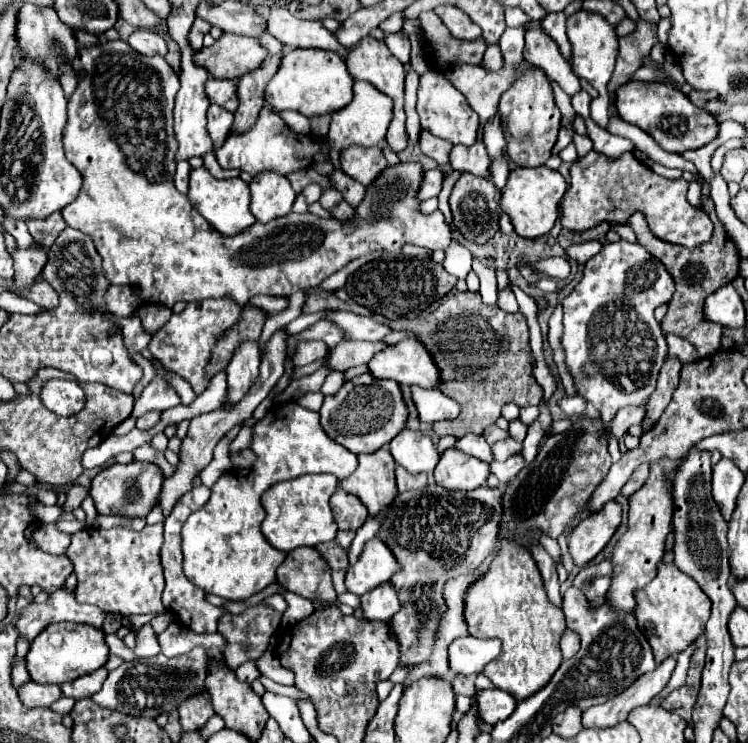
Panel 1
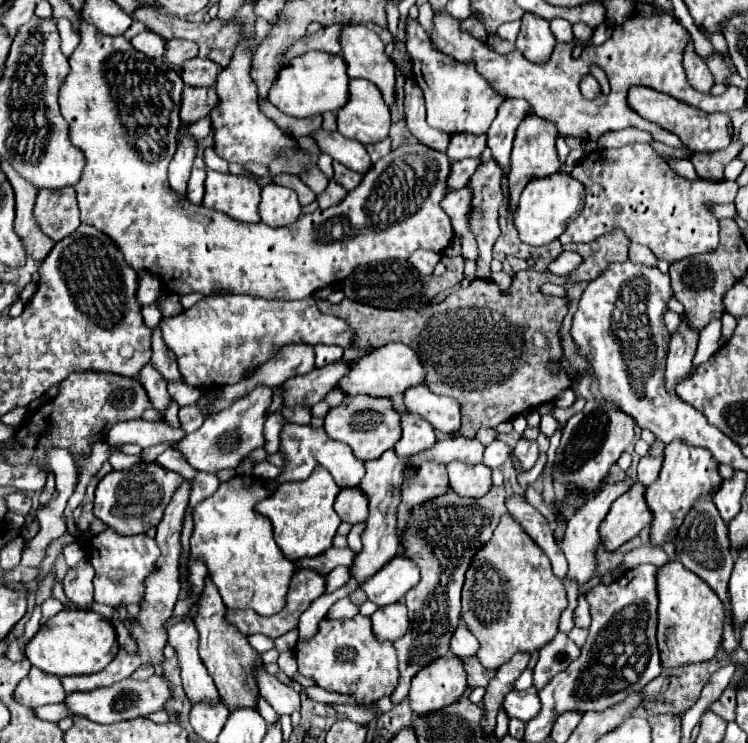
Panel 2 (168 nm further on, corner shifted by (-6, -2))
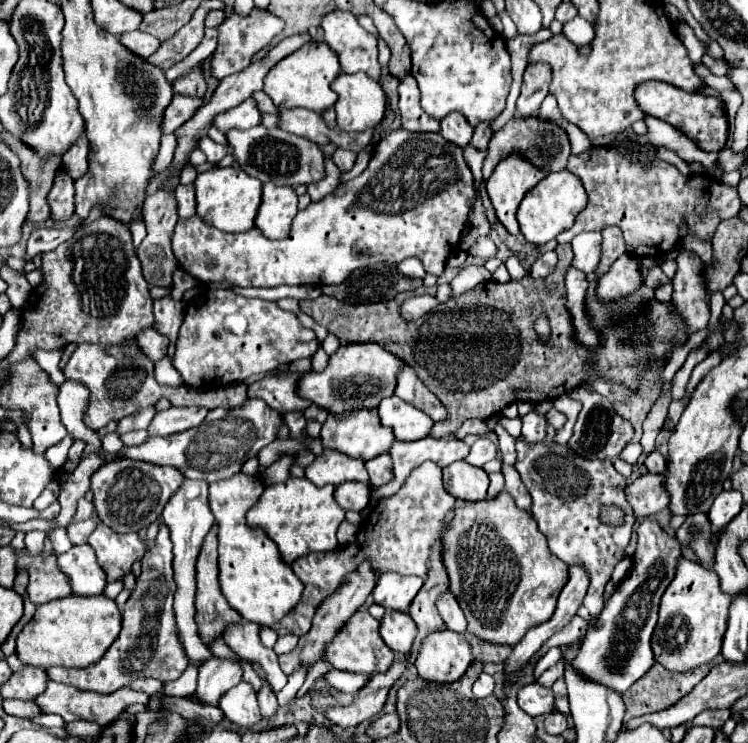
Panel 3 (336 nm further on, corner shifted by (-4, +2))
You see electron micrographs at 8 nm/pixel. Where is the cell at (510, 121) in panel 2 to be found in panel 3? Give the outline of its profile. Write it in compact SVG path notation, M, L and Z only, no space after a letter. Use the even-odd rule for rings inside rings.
M537 63L529 67L523 75L521 95L515 103L515 115L533 117L539 111L541 101L547 97L547 93L549 93L549 67Z

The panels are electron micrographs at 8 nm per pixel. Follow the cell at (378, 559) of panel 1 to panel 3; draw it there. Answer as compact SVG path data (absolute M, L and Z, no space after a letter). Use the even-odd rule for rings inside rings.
M393 571L381 573L377 577L377 585L373 589L373 597L377 605L395 611L407 611L413 597L419 593L423 585L421 577L405 577Z

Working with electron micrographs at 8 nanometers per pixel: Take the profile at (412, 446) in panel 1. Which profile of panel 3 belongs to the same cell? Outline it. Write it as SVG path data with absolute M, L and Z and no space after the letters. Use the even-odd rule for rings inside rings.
M397 395L387 397L377 407L381 423L391 427L397 441L419 441L429 437L435 421L421 409L405 403Z

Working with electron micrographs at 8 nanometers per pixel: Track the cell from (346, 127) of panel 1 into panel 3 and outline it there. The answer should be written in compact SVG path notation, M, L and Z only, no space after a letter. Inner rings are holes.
M341 73L333 81L339 101L335 103L337 127L343 131L373 129L385 115L385 93L379 81L365 73Z

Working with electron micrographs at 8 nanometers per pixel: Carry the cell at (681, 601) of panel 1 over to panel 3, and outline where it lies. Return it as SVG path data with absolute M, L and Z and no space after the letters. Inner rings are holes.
M681 557L675 577L661 597L659 621L651 639L655 661L669 671L689 671L713 661L721 651L729 603L731 597L721 591L715 571Z

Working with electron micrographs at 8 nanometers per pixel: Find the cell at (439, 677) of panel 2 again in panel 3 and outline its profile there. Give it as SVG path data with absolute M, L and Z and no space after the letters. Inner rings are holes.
M439 631L425 637L415 667L423 681L453 683L471 665L471 647L463 635Z

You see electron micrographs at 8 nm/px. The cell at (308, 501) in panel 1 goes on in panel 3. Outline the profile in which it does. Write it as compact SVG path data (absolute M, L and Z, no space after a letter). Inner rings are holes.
M289 477L283 483L269 485L261 499L249 509L247 523L253 527L263 527L265 533L277 543L285 563L293 563L301 555L315 551L331 551L337 547L335 531L345 519L345 511L333 499L335 485L317 487L309 479Z

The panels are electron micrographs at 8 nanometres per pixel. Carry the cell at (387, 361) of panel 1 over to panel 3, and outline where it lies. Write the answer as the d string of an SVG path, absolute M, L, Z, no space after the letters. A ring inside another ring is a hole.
M351 343L341 345L329 359L329 365L321 373L305 373L301 379L301 395L311 399L315 405L325 407L329 413L345 413L355 409L373 409L381 399L391 397L397 387L397 375L405 361L385 351L377 343Z

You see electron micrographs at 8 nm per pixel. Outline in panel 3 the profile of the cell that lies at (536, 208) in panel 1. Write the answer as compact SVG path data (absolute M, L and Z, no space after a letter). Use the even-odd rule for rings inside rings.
M563 169L557 173L549 173L545 179L541 179L521 201L517 211L517 221L521 227L523 237L533 245L543 245L551 239L555 239L557 233L569 229L577 217L579 211L583 211L587 205L587 193L583 189L583 183L577 175Z

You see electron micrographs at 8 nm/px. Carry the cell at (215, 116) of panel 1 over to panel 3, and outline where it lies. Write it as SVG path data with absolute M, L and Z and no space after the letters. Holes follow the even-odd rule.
M165 133L165 135L161 137L161 151L159 151L159 155L157 155L157 173L161 173L161 171L171 163L173 153L175 153L175 149L177 149L177 141L179 141L177 133Z

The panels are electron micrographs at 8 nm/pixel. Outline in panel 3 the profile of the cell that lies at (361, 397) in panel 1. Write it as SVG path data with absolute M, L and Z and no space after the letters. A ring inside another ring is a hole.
M359 409L359 411L351 411L351 413L341 413L341 415L329 415L321 429L321 441L323 441L323 447L339 449L339 451L347 453L349 457L369 461L369 459L385 453L395 439L393 439L391 427L381 425L377 409Z

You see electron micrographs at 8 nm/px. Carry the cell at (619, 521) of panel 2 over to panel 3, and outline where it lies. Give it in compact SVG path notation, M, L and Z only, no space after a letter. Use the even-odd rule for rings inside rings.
M645 473L625 487L625 497L633 509L635 519L651 517L669 505L669 497L665 495L665 487L661 487L661 483L663 475Z

